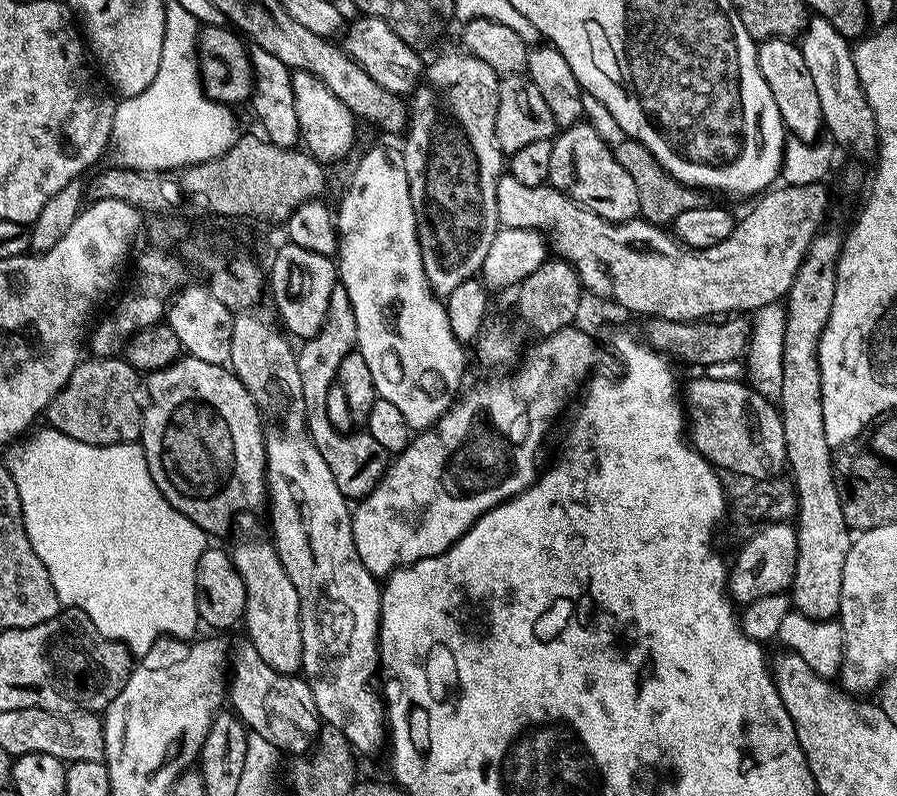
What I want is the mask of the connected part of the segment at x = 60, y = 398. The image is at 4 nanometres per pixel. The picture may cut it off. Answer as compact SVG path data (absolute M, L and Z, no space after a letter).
M84 358L76 365L74 374L70 374L70 378L66 382L66 386L62 386L62 390L56 395L51 402L48 403L46 409L46 420L51 427L57 428L62 434L66 434L70 438L74 438L78 442L86 442L90 446L110 446L111 444L130 444L139 441L140 438L140 421L142 419L142 396L136 391L142 388L142 376L137 372L127 360L123 358Z

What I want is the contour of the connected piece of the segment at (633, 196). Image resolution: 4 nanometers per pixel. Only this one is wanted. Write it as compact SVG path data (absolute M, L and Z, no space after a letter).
M587 122L563 129L552 140L548 184L564 193L575 204L589 208L594 214L613 224L637 219L638 191L633 179L615 160L613 149L605 140L598 138L596 131Z

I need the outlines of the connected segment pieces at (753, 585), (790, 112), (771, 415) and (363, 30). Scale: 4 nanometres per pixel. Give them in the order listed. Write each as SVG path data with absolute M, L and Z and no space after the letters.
M772 522L761 527L757 536L752 536L740 548L736 561L731 561L728 574L728 595L737 605L758 602L770 594L787 593L792 587L795 564L798 558L796 529L788 522Z
M782 36L761 40L756 46L756 61L762 78L766 78L766 86L770 86L770 94L774 94L787 135L804 141L819 141L825 131L822 105L818 102L818 90L814 90L814 78L810 78L810 70L806 70L806 58L802 58L799 43Z
M696 376L682 388L686 413L686 436L696 453L713 468L767 481L786 464L784 420L769 397L740 380L719 380L716 376Z
M360 16L349 23L342 36L342 47L383 89L406 96L414 92L420 83L426 64L413 45L402 42L402 38L391 30L386 22L372 16Z

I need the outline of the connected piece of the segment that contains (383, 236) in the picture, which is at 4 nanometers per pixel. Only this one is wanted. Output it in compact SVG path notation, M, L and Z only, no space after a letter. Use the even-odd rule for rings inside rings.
M376 148L373 152L366 153L357 162L356 169L352 172L352 181L349 182L348 189L345 190L344 197L340 200L340 212L338 208L334 219L338 237L338 280L339 283L343 284L346 294L350 294L350 306L354 306L354 322L358 322L356 348L362 354L362 358L366 358L366 362L370 365L370 372L376 372L376 380L380 380L380 376L384 376L384 380L380 380L380 384L384 384L384 388L388 388L388 392L384 392L384 395L379 399L390 402L395 406L402 413L402 418L406 418L409 428L413 430L430 428L451 408L453 400L461 389L462 385L460 384L466 364L464 356L465 345L457 340L456 335L453 334L445 305L442 303L441 297L437 296L431 286L429 286L428 279L424 273L420 243L416 233L414 208L410 202L410 186L406 182L406 170L399 151L383 152L382 149ZM404 344L416 344L416 348L424 348L424 352L404 352Z

